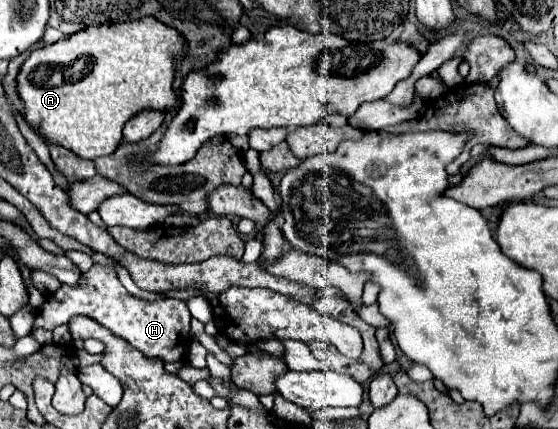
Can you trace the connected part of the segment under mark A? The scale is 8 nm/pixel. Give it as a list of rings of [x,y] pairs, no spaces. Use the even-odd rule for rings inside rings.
[[[139,18],[137,22],[103,22],[99,26],[87,26],[79,30],[77,34],[71,34],[69,38],[63,38],[55,44],[43,46],[33,50],[33,54],[21,64],[21,70],[17,74],[17,96],[23,102],[23,118],[29,124],[29,128],[41,136],[47,144],[53,146],[63,146],[69,152],[77,154],[79,158],[85,160],[95,160],[99,156],[109,156],[115,152],[115,148],[121,144],[121,130],[129,118],[133,118],[141,110],[161,110],[167,112],[169,108],[179,108],[181,98],[173,90],[173,74],[177,74],[177,54],[185,54],[185,42],[181,42],[181,34],[173,30],[171,26],[165,26],[163,22],[157,22],[155,18]]]

